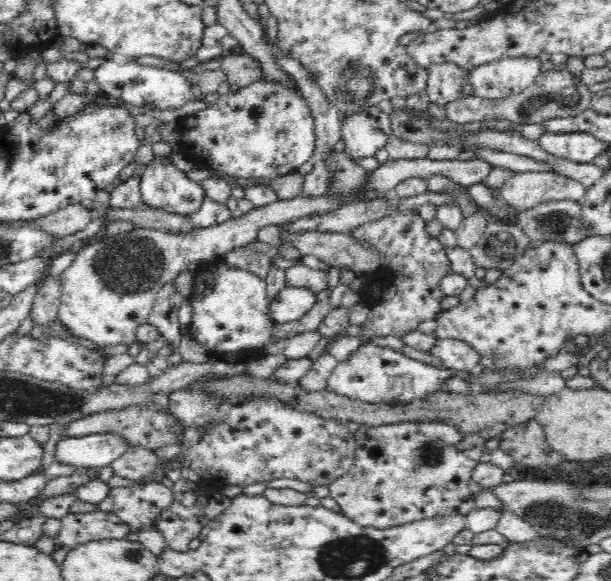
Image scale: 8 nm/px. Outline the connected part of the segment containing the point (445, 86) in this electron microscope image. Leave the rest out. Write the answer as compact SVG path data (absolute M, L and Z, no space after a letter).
M441 62L427 68L427 94L429 100L445 107L448 102L457 98L462 90L464 69L453 62Z

